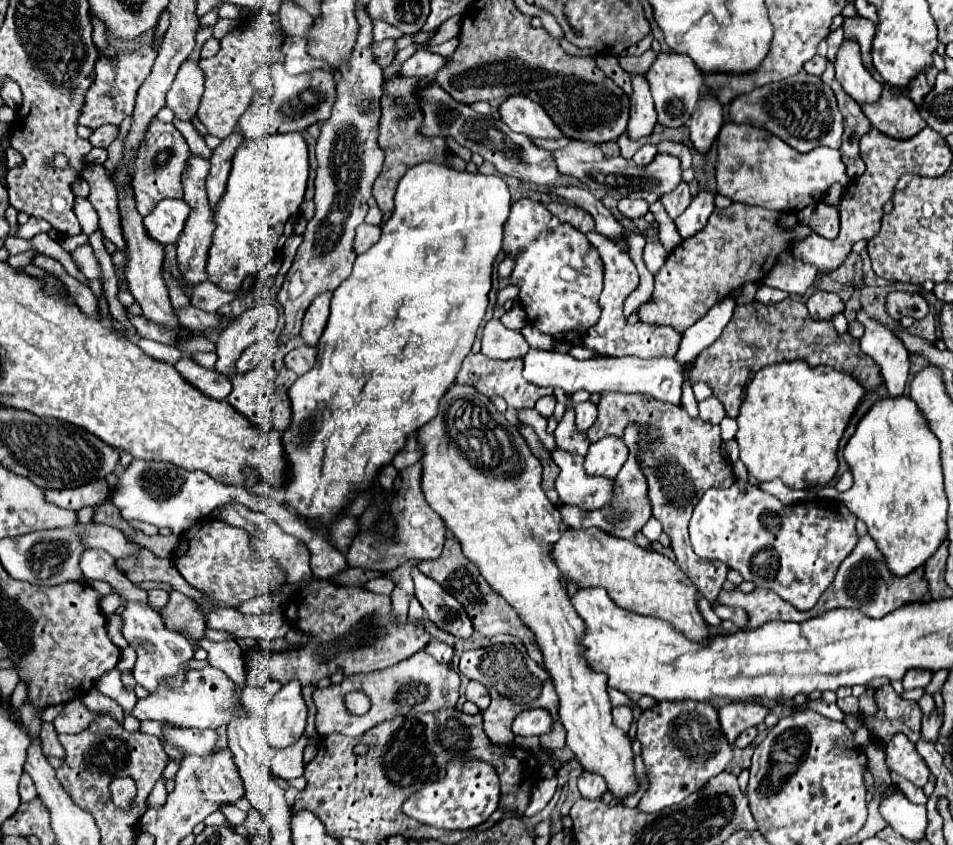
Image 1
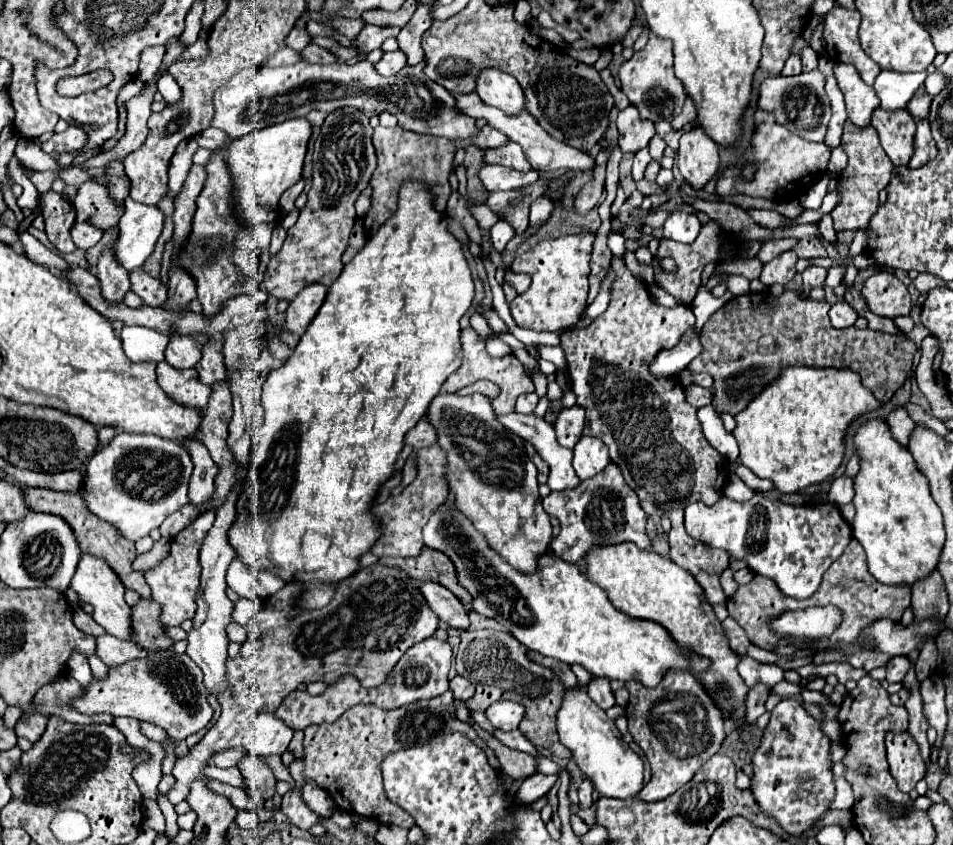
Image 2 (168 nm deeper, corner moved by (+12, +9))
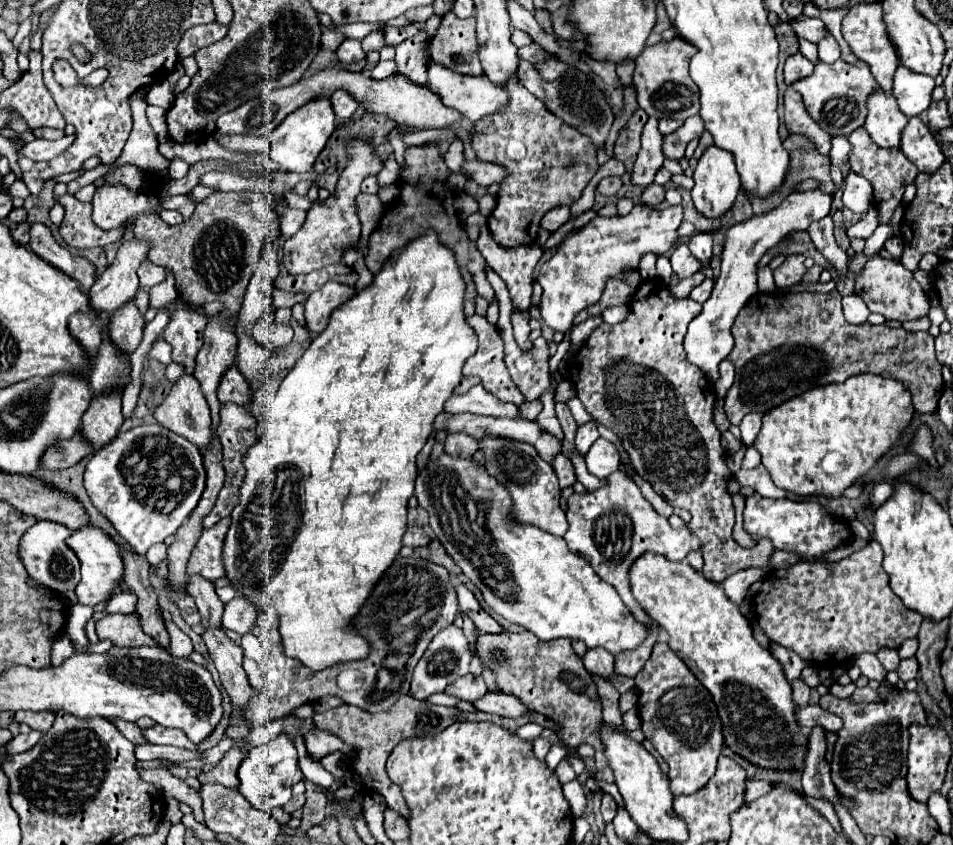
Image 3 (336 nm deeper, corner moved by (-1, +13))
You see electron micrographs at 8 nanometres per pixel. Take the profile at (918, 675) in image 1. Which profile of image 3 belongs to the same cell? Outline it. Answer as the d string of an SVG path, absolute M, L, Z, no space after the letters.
M907 658L907 660L901 660L901 666L899 666L897 674L899 674L899 678L903 682L907 682L907 680L913 680L917 676L917 670L919 670L917 660L915 658Z

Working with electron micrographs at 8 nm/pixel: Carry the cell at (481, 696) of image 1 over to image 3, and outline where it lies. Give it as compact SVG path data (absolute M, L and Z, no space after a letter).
M467 674L467 676L455 680L453 684L449 684L449 686L445 688L445 692L447 692L449 696L459 698L459 700L473 702L473 700L477 700L479 696L483 696L483 694L487 692L487 686L485 686L485 682L483 682L481 676Z

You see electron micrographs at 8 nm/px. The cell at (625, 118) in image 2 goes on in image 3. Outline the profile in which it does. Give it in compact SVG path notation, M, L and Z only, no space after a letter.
M649 118L649 122L645 124L643 134L641 134L641 150L637 154L637 160L635 160L633 172L631 172L631 182L635 186L645 188L645 186L653 184L653 178L665 160L661 142L663 142L663 136L657 130L657 120Z

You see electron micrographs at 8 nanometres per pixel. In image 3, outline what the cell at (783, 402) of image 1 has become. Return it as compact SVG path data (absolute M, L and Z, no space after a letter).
M859 374L843 384L829 384L827 388L815 388L797 396L795 400L773 408L763 416L761 432L755 440L755 448L763 456L763 466L771 472L775 484L795 496L823 496L841 498L843 490L853 486L863 474L867 474L875 462L885 456L893 444L899 442L903 430L913 418L911 392L899 384L899 380Z

